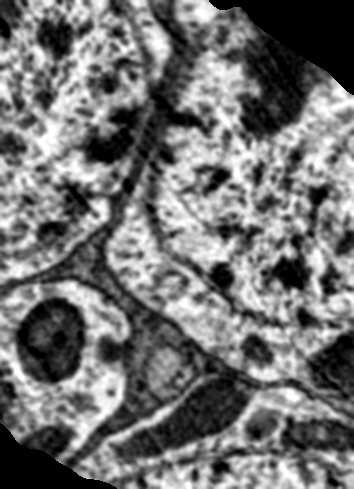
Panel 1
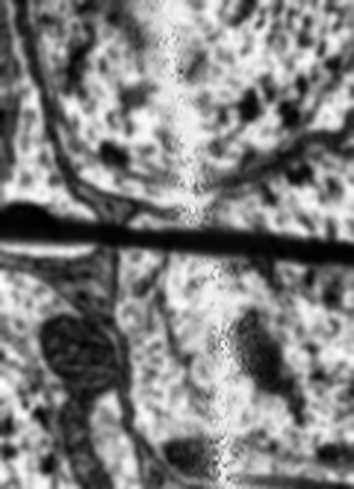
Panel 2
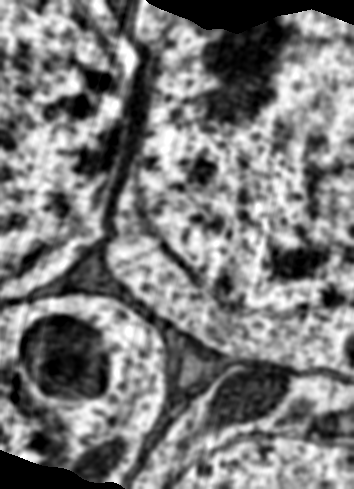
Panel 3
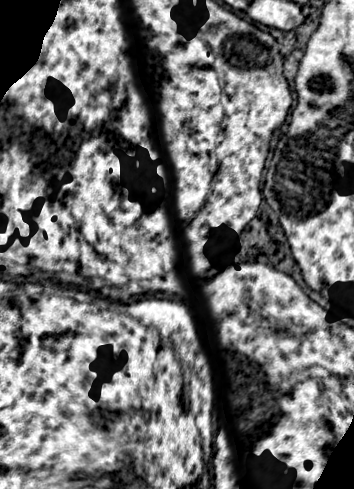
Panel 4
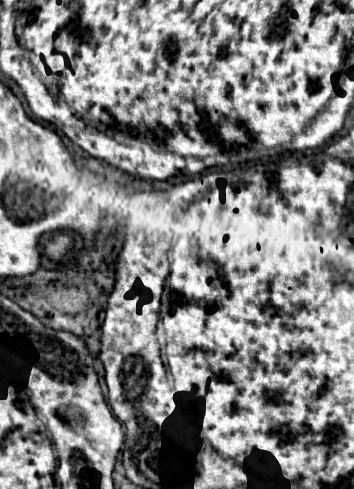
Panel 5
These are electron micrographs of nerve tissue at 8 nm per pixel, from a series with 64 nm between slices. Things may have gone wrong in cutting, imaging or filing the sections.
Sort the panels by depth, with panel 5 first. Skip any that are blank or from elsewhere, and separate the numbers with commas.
5, 1, 3, 2, 4

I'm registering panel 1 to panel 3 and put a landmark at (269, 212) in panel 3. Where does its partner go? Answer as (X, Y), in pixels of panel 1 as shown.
(271, 217)

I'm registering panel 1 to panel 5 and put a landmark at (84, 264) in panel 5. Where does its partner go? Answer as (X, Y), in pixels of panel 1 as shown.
(135, 339)

